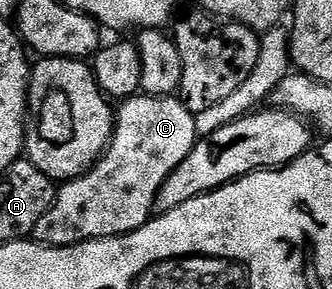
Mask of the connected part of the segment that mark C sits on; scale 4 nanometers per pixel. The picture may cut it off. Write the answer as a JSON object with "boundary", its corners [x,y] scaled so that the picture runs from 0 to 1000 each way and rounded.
{"boundary":[[[431,100],[413,114],[404,138],[416,170],[425,221],[425,315],[434,325],[398,332],[370,349],[346,391],[343,467],[310,543],[283,578],[223,623],[202,623],[175,654],[175,678],[163,706],[108,768],[96,817],[111,841],[145,858],[202,858],[220,844],[250,844],[268,830],[322,830],[340,817],[386,817],[422,782],[458,758],[464,689],[482,644],[509,616],[530,581],[575,529],[596,488],[587,450],[587,398],[572,391],[557,360],[524,339],[482,339],[524,315],[548,294],[551,235],[542,228],[536,166],[515,128],[491,121],[479,100]]]}

